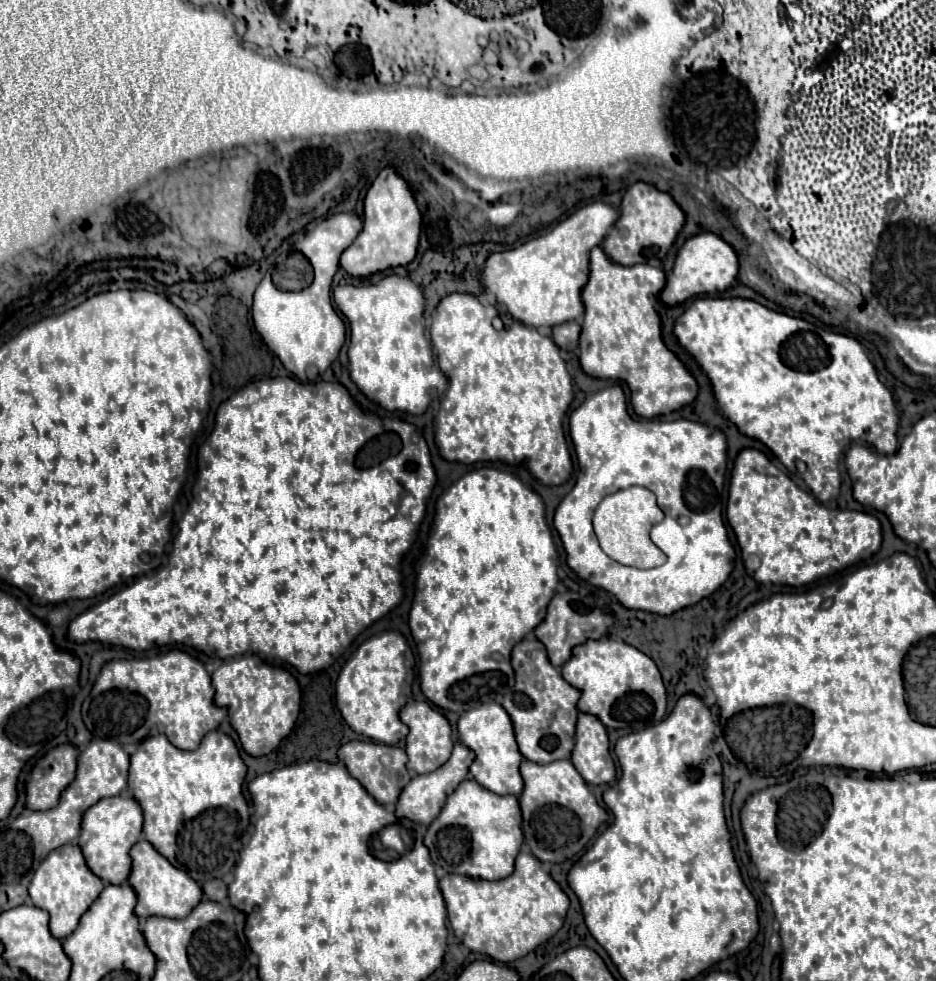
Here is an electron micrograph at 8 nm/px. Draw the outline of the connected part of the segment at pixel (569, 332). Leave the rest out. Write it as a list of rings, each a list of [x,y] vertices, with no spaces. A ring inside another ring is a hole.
[[[567,322],[567,324],[559,324],[553,328],[555,344],[561,350],[569,350],[569,352],[573,352],[579,346],[579,334],[581,334],[579,322]]]

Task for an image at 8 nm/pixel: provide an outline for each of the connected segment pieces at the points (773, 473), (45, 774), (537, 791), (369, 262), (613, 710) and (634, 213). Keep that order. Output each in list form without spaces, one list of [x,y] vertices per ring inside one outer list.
[[[745,448],[739,452],[727,500],[727,520],[741,546],[743,562],[747,574],[763,584],[785,584],[785,586],[805,586],[821,576],[835,574],[853,566],[861,560],[871,558],[881,548],[881,524],[875,516],[857,510],[829,510],[819,504],[809,492],[801,490],[781,468],[777,468],[767,454],[757,448]]]
[[[61,744],[33,766],[27,782],[27,808],[49,810],[57,806],[61,792],[75,780],[77,756],[73,744]]]
[[[523,760],[521,776],[525,780],[523,794],[519,796],[523,808],[521,830],[525,836],[525,844],[541,862],[559,864],[573,858],[589,844],[597,828],[607,822],[607,810],[597,804],[587,782],[577,772],[571,760],[555,760],[549,764]]]
[[[383,168],[365,196],[363,230],[355,242],[341,254],[341,266],[351,276],[369,276],[393,266],[409,264],[419,246],[421,212],[409,184],[397,174],[395,168]]]
[[[591,640],[575,646],[573,656],[561,668],[563,678],[581,690],[579,710],[595,714],[609,732],[639,732],[665,718],[667,694],[655,662],[621,640]]]
[[[635,182],[625,194],[621,204],[621,216],[615,222],[609,236],[605,238],[603,246],[605,252],[623,266],[633,266],[641,262],[661,266],[661,260],[671,250],[683,224],[685,224],[685,212],[667,192],[661,192],[647,182]]]

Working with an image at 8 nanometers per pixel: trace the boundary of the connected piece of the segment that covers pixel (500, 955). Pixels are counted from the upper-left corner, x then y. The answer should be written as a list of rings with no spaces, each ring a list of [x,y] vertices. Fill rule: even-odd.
[[[521,852],[515,872],[503,880],[491,882],[451,874],[447,880],[441,880],[441,890],[445,890],[449,924],[455,936],[469,950],[487,954],[497,962],[513,962],[547,942],[563,926],[569,910],[567,894],[531,852]],[[451,888],[455,890],[453,894],[449,894]]]

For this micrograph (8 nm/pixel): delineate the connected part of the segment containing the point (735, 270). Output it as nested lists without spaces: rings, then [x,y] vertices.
[[[703,232],[693,238],[689,238],[683,248],[677,254],[675,266],[671,276],[667,278],[667,284],[661,292],[661,300],[669,306],[683,304],[685,300],[699,296],[699,294],[715,294],[727,290],[739,274],[739,258],[731,244],[727,244],[723,238],[719,238],[713,232]]]

